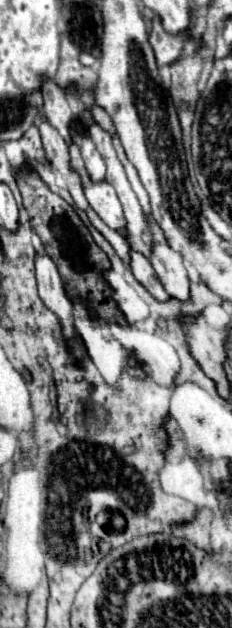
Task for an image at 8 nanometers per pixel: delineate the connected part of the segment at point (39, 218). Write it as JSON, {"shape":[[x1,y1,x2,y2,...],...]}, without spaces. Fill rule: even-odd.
{"shape":[[32,166,16,170,16,182,18,182,20,194,22,194,24,208,30,216,30,224,36,230,36,234,40,236,50,258,56,262,56,266,64,278,64,284,68,286,68,294,70,296,78,294,78,296,92,300,92,308,98,312,100,318,106,318,106,320,112,320,118,324,126,324,124,314,118,310,116,302,110,296,108,286,104,286,104,282,102,282,102,272,110,266,110,262,108,262,106,254,96,246,88,228,78,218,74,208,70,204,66,204,58,194,52,194,50,188,42,182,42,178,38,176,38,172]]}

